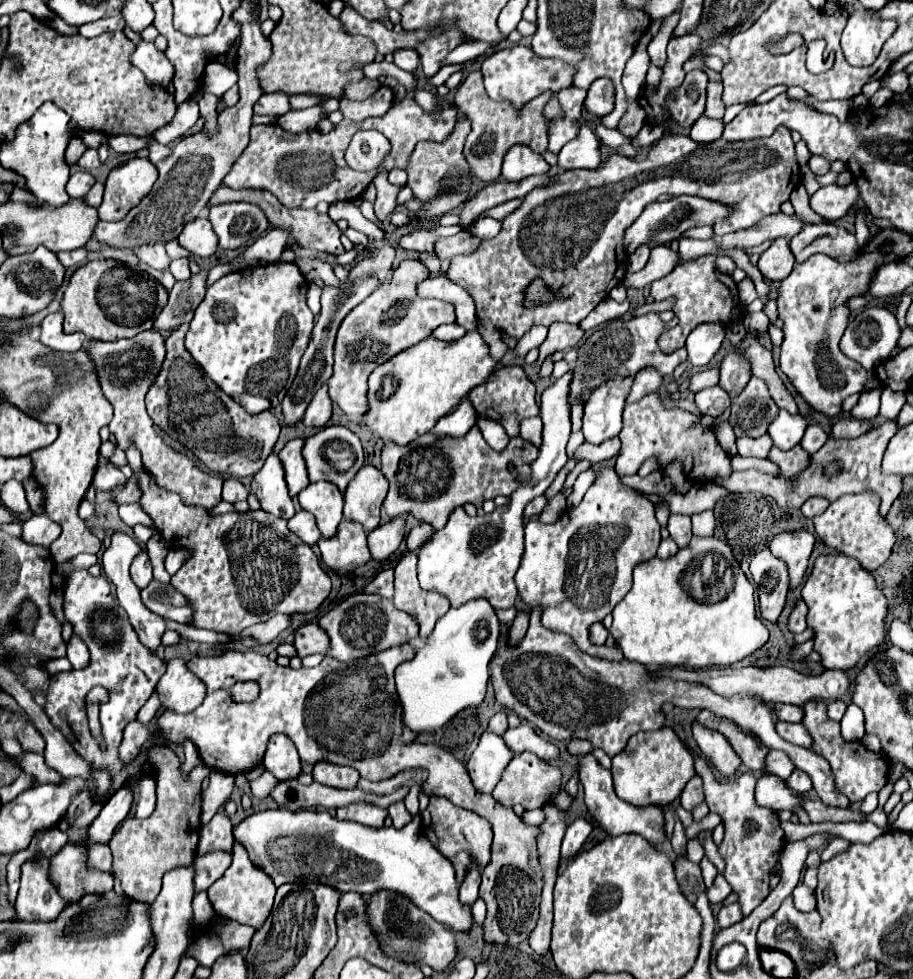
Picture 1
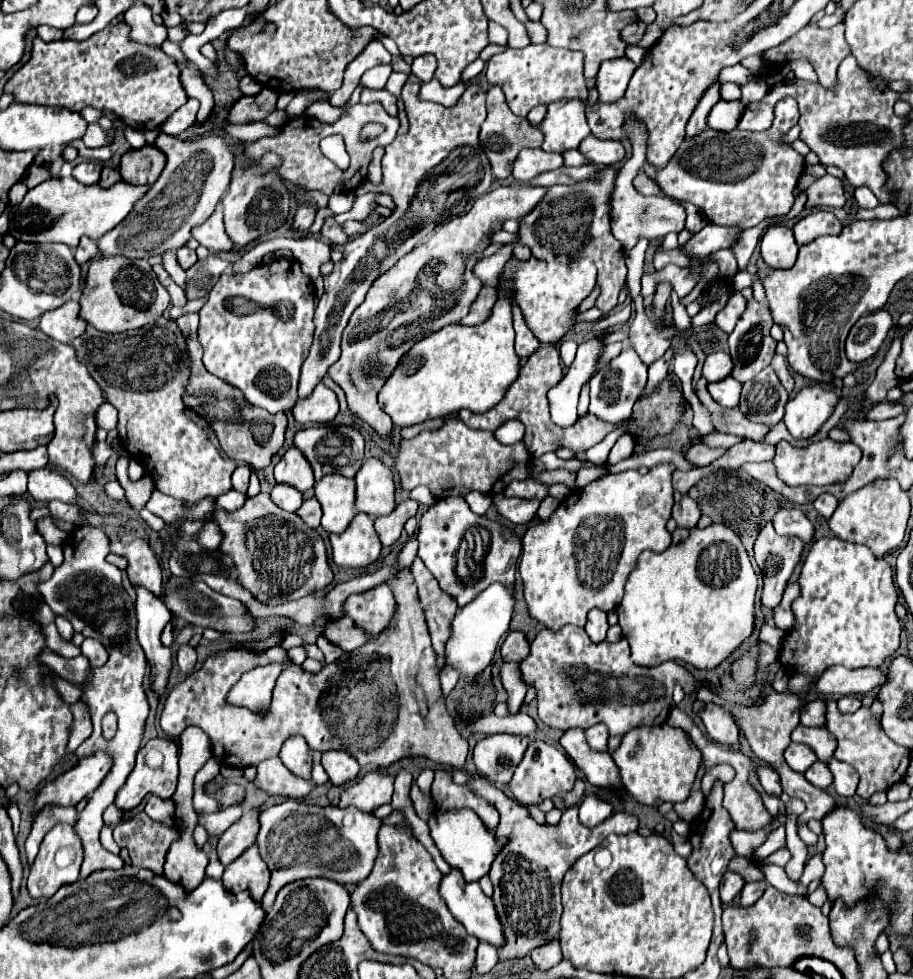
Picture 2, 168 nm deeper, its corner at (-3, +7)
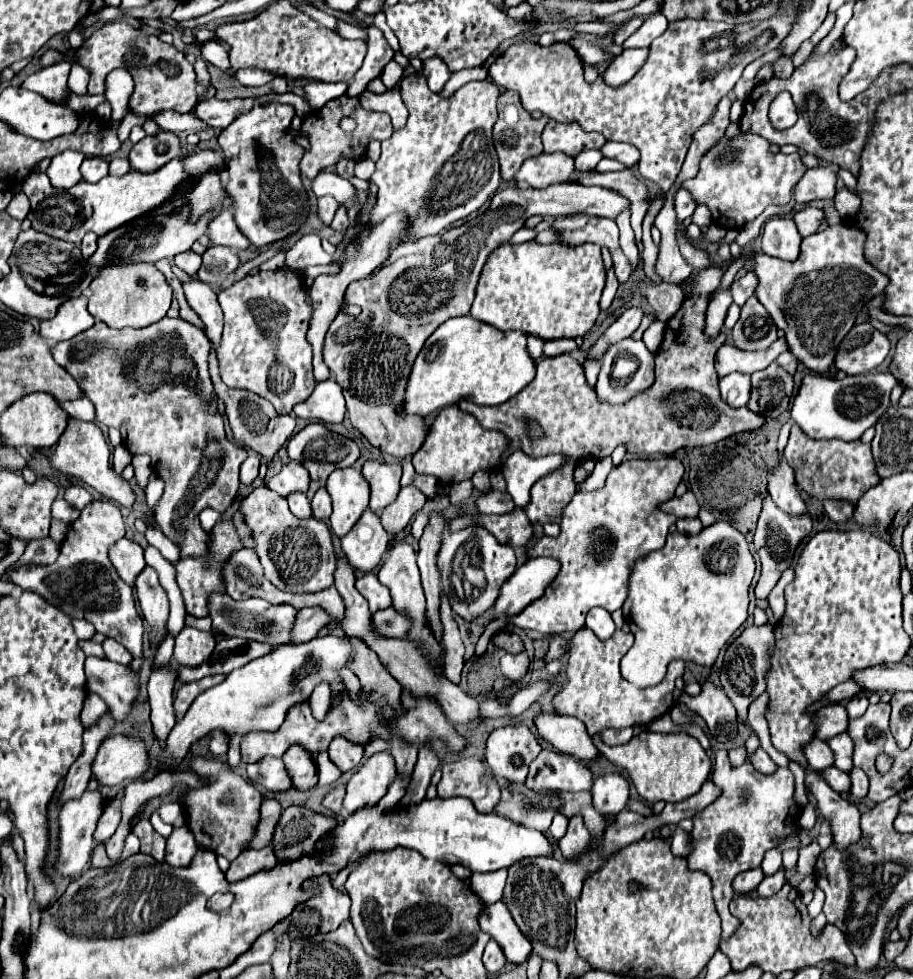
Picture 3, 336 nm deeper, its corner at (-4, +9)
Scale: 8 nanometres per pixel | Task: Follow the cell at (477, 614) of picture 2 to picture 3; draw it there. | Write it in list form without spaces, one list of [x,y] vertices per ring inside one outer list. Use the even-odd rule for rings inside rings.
[[[537,557],[529,559],[515,575],[503,585],[499,599],[495,601],[497,619],[511,619],[519,611],[523,611],[531,601],[539,599],[547,585],[557,577],[561,563],[553,557]]]

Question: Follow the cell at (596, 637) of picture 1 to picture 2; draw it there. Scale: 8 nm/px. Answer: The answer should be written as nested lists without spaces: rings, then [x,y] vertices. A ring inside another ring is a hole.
[[[592,609],[588,613],[588,623],[586,623],[586,633],[594,643],[600,643],[606,639],[606,631],[608,631],[608,621],[606,621],[606,613]]]

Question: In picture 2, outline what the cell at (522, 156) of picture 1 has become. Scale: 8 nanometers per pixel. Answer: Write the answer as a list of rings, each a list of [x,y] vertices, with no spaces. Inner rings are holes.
[[[522,149],[514,161],[512,175],[516,181],[530,181],[542,171],[552,171],[562,165],[560,153],[546,153],[542,149]]]

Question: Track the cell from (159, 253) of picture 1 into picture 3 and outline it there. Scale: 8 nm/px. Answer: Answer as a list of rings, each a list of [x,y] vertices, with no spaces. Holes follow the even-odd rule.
[[[191,279],[189,283],[183,283],[183,289],[189,305],[195,309],[195,313],[205,325],[205,335],[213,343],[213,349],[217,349],[223,333],[223,311],[219,307],[217,295],[207,283],[199,279]]]

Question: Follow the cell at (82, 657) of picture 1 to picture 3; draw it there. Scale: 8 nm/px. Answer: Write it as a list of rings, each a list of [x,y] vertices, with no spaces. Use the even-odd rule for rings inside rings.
[[[107,639],[105,643],[103,643],[103,649],[105,649],[105,653],[107,653],[107,659],[109,661],[115,661],[115,663],[123,663],[123,665],[127,665],[127,663],[131,663],[133,659],[133,655],[131,653],[127,653],[125,651],[125,647],[121,645],[121,643],[117,643],[117,641],[113,641],[113,639]]]

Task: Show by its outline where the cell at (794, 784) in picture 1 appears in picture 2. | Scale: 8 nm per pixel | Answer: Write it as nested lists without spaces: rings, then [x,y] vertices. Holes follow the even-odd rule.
[[[816,761],[814,765],[810,765],[810,769],[804,773],[804,777],[816,785],[816,787],[822,787],[826,789],[828,785],[832,785],[832,777],[830,777],[830,771],[826,769],[826,765],[822,761]]]

